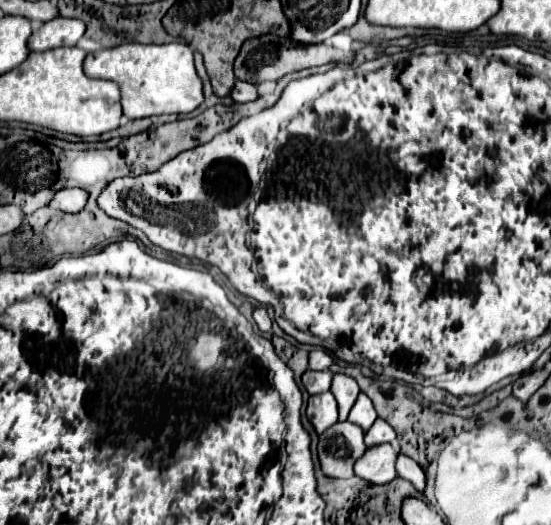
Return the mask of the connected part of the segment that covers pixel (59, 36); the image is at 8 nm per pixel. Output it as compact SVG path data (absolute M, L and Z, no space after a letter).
M56 17L32 33L32 37L28 39L28 47L30 51L48 51L62 45L76 45L84 33L84 21Z

